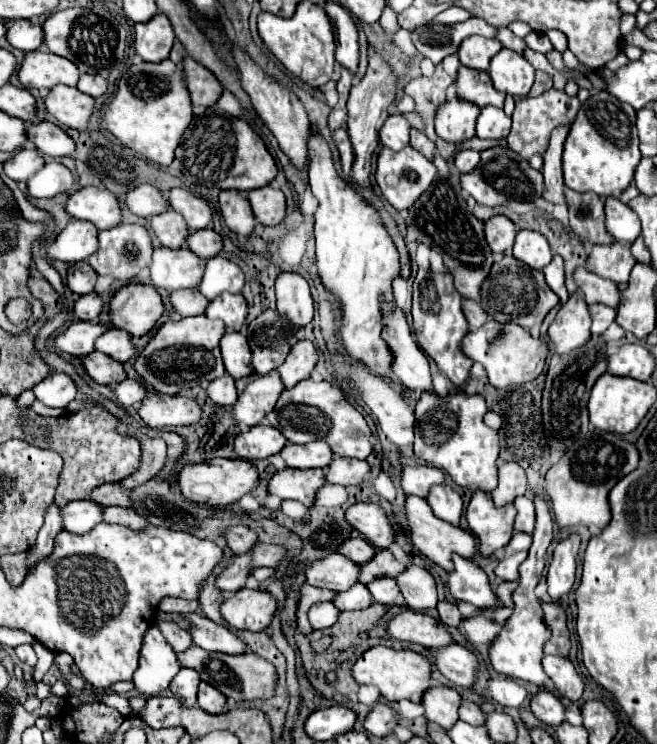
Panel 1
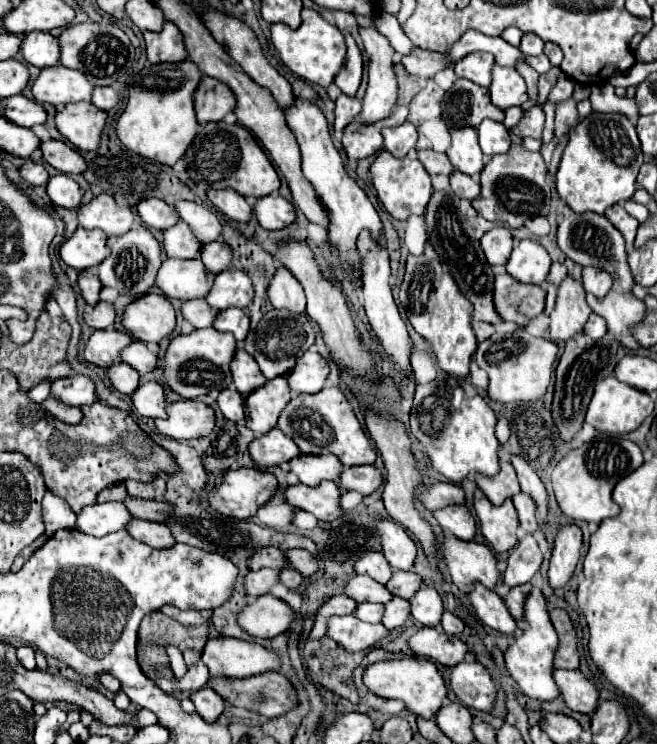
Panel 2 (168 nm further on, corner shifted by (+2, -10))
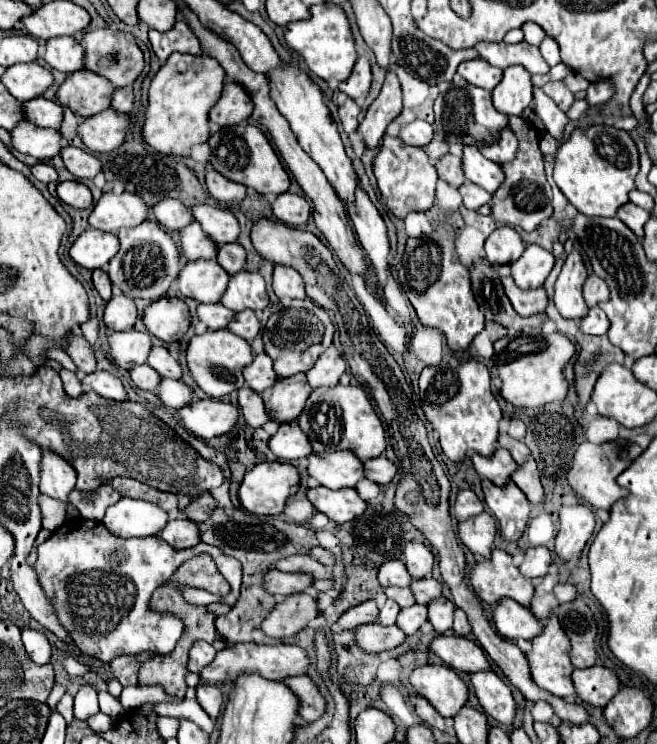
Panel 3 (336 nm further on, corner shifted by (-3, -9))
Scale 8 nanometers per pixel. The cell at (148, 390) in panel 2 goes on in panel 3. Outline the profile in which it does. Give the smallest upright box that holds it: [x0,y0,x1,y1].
[155,379,193,409]

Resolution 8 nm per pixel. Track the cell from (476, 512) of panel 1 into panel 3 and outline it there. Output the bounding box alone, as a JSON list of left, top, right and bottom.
[481,481,531,541]

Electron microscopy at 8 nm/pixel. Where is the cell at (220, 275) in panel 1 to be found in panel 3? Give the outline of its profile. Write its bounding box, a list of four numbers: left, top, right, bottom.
[221,271,269,311]

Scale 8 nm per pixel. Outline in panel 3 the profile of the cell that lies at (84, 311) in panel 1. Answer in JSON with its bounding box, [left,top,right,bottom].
[103,295,137,331]

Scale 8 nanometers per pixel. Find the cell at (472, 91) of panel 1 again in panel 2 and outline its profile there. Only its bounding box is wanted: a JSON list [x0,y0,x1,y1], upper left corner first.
[442,78,504,128]

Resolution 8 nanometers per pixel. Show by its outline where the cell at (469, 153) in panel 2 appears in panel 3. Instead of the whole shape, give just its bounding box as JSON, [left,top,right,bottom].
[463,145,503,193]

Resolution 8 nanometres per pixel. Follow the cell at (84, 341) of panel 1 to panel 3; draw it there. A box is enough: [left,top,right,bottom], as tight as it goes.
[107,329,151,369]

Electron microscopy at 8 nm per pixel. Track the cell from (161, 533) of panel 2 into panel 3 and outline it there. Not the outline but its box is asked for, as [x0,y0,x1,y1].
[157,519,199,549]

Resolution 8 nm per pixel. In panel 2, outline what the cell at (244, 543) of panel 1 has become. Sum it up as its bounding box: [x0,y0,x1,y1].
[248,548,288,570]

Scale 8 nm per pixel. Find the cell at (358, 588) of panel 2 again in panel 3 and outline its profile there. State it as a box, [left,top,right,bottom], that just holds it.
[383,587,415,607]

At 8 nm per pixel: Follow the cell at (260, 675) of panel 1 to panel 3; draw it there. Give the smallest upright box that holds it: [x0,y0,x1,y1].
[285,675,325,723]

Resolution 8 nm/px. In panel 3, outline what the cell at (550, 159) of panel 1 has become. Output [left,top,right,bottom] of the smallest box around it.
[543,81,575,111]

